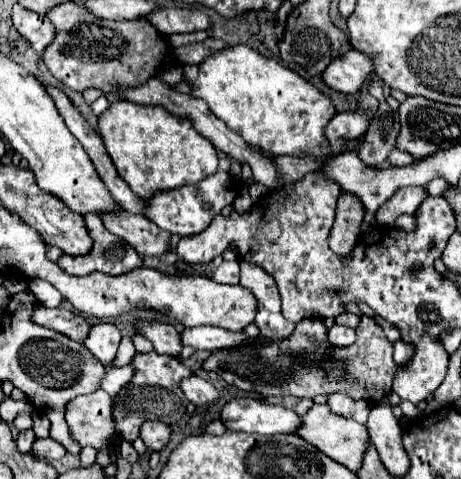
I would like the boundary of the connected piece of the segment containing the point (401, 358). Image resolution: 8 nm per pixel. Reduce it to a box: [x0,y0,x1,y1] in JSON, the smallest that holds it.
[393,340,413,364]

